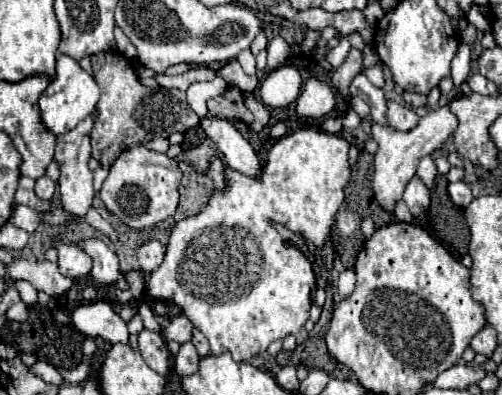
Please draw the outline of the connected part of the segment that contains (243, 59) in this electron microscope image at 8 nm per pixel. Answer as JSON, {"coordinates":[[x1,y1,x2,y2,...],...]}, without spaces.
{"coordinates":[[250,48,242,50,236,60,240,62,240,66,242,66,242,70,244,70,246,74,256,74,256,58,254,58,254,54,252,54]]}

